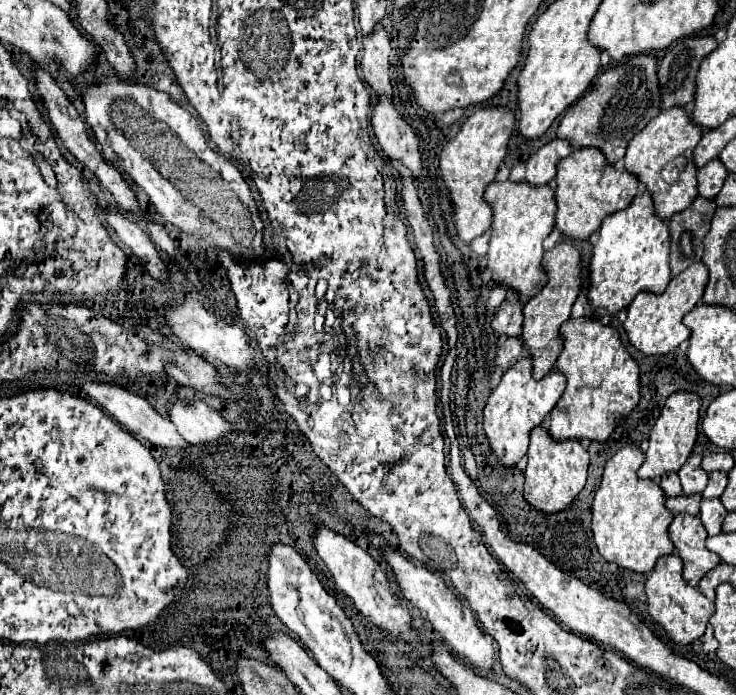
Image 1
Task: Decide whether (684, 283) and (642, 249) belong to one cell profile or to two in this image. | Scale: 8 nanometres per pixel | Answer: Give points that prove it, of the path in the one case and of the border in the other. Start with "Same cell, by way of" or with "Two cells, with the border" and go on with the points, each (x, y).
Two cells, with the border (627, 309), (629, 304), (635, 299), (635, 296), (641, 292), (663, 294), (672, 277)

